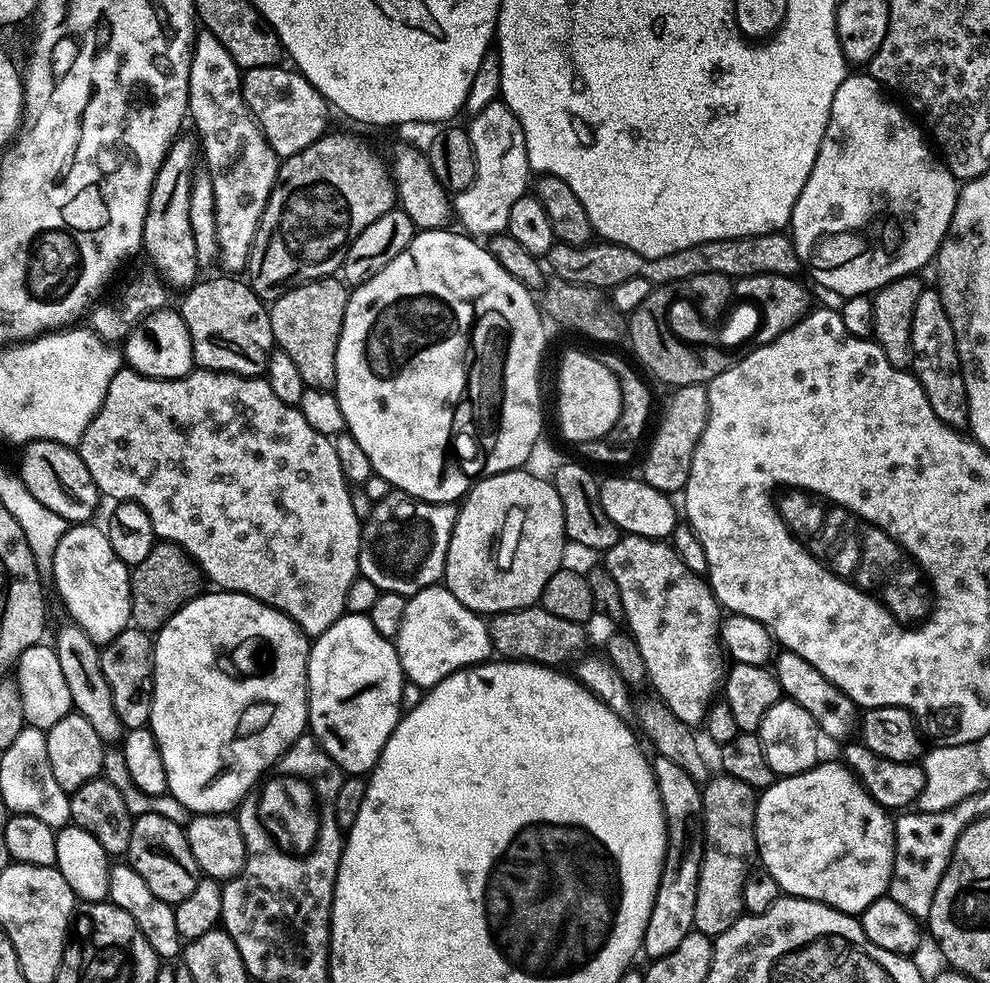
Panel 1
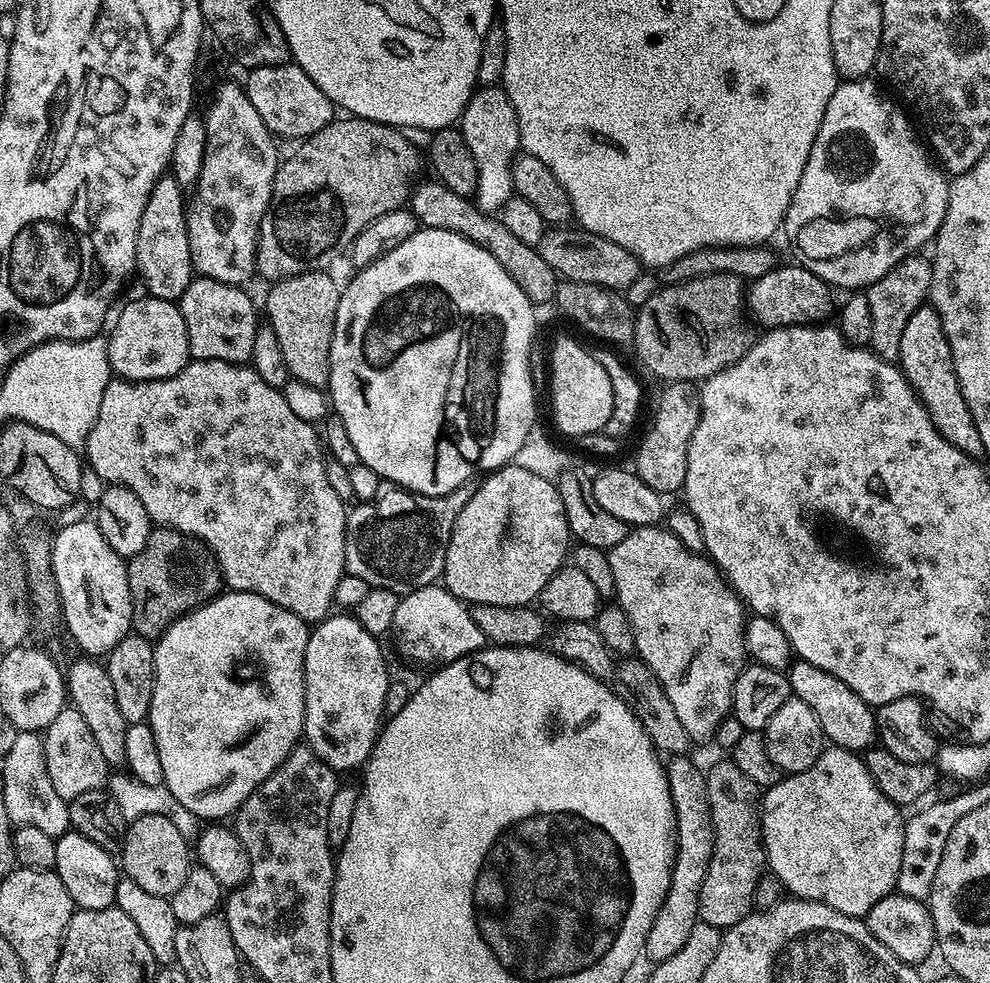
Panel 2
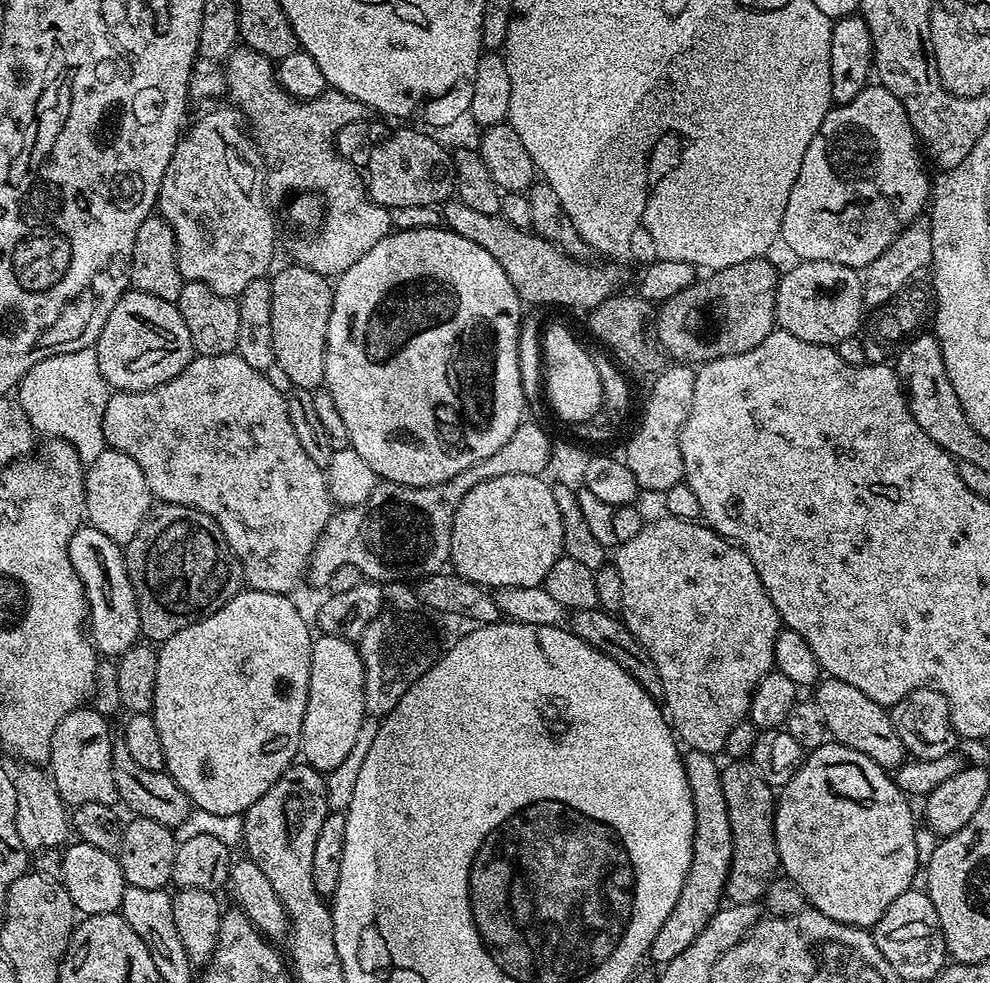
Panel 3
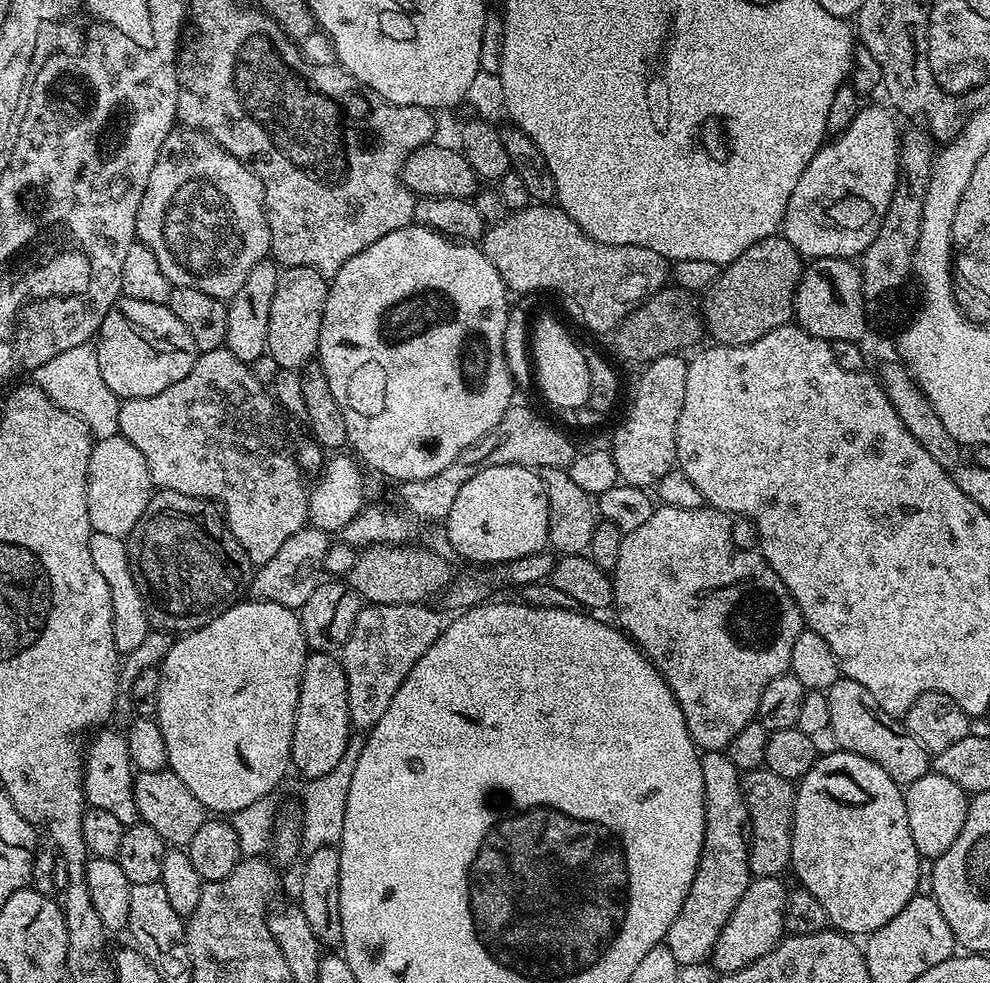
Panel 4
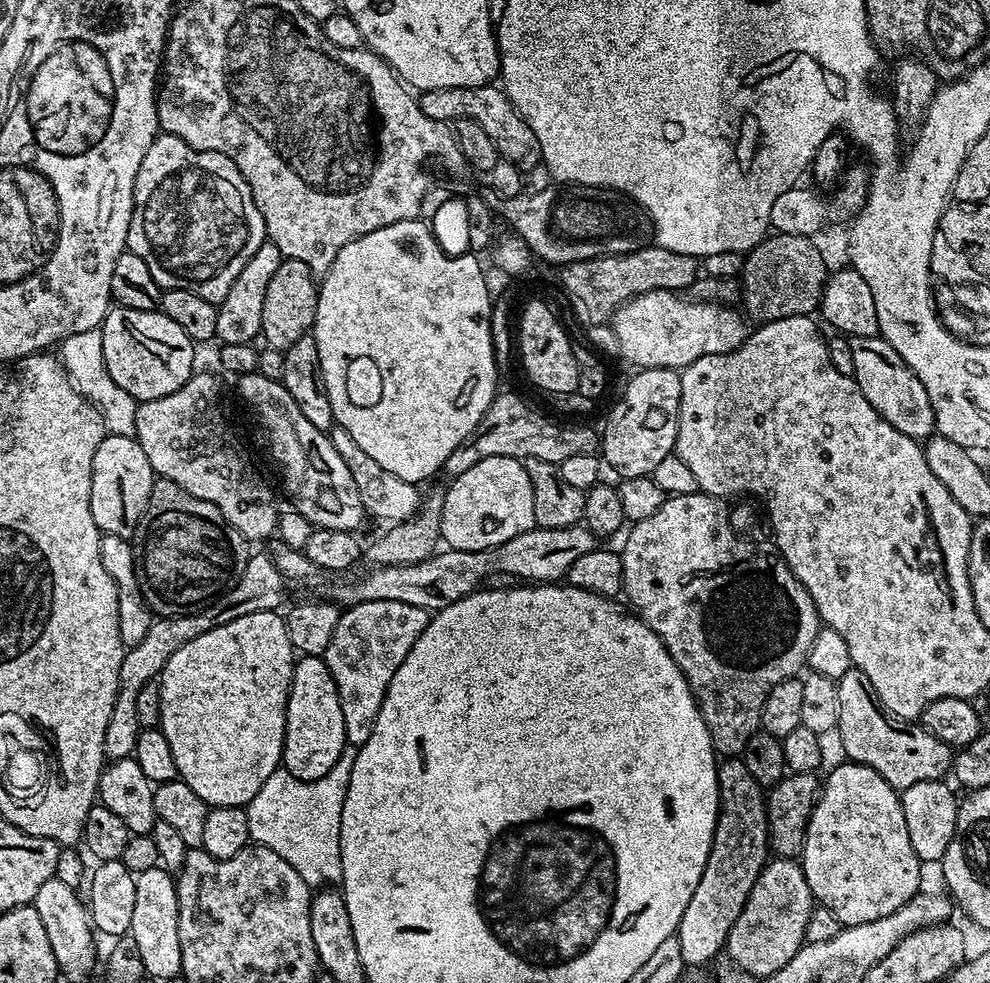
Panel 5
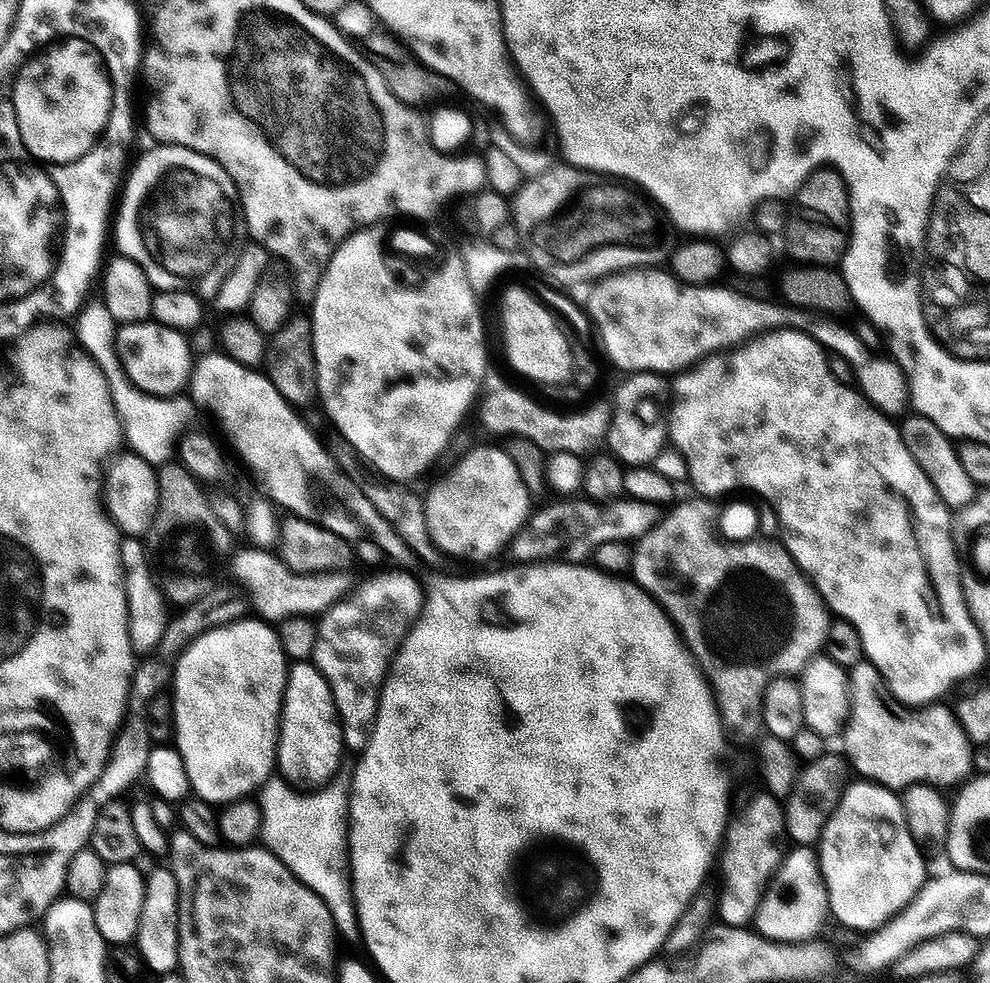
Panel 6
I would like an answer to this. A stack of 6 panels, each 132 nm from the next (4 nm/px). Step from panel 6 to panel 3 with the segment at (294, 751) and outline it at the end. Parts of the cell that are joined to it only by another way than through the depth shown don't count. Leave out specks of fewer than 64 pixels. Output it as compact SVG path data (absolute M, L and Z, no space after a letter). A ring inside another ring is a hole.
M317 635L312 641L308 701L300 731L303 763L321 774L333 772L350 754L365 719L364 667L357 645L337 636Z

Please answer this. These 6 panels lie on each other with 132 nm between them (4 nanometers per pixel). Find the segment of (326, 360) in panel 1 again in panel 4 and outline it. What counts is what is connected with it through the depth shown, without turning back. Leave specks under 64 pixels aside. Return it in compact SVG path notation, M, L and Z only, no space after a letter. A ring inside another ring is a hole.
M306 266L284 268L274 290L274 302L270 302L270 326L268 327L268 351L279 369L302 369L317 359L320 351L320 331L324 307L328 301L329 281L318 270Z

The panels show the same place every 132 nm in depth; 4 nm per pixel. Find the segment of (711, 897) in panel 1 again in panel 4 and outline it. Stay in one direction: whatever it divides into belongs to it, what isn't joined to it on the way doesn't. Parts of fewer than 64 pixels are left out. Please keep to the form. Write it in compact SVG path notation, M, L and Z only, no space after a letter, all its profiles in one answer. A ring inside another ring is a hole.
M757 770L743 777L742 787L748 802L748 865L752 875L783 877L792 863L792 823L796 809L793 781L778 778L778 774L767 770Z

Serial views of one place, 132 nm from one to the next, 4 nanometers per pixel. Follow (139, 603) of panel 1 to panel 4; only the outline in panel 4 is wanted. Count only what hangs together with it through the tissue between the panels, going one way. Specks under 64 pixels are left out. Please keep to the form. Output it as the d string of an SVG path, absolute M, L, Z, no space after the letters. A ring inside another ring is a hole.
M165 488L153 491L150 502L142 514L142 518L138 518L134 530L126 538L126 543L128 546L128 565L134 574L134 582L144 599L144 605L148 611L148 622L153 629L162 632L171 632L173 634L187 634L195 629L201 628L203 624L209 624L214 618L218 618L223 612L230 610L235 604L241 603L249 595L254 575L252 559L249 558L248 551L240 545L238 538L234 538L234 534L228 528L227 519L225 519L221 509L213 501L203 500L201 496L178 494L174 490L166 490Z

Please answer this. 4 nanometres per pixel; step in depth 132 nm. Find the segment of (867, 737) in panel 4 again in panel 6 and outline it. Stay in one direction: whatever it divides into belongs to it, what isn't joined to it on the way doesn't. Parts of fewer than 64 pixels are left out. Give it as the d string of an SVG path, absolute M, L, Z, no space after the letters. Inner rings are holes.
M861 662L848 672L848 706L848 723L842 729L842 752L863 779L893 790L903 790L911 784L930 784L948 790L951 784L959 785L969 779L974 768L974 745L949 705L947 708L944 702L933 702L923 706L893 706L886 699L879 670L873 664Z

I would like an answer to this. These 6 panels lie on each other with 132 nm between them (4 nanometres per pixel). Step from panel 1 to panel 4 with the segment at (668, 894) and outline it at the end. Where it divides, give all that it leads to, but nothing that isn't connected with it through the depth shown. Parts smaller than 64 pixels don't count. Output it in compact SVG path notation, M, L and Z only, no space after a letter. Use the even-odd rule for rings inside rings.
M708 750L701 755L700 769L704 783L704 841L700 861L690 890L670 926L666 943L681 966L700 964L712 955L718 934L726 926L738 898L746 894L752 871L748 865L748 802L744 799L742 773L730 762L727 751Z

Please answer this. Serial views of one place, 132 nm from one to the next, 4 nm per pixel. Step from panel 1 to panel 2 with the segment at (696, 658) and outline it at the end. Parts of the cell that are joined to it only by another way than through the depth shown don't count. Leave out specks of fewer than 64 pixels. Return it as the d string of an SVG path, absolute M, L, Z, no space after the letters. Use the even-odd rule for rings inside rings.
M633 527L626 534L626 538L622 538L622 542L618 542L618 546L607 549L607 554L608 561L610 562L610 571L614 573L614 586L616 587L614 593L615 603L619 604L622 610L626 610L626 614L630 618L630 626L634 630L634 642L636 643L635 655L643 660L646 666L657 676L658 682L662 684L662 689L666 692L667 697L670 698L671 705L674 706L675 713L678 714L679 721L682 722L683 729L686 730L689 741L711 741L716 735L718 726L732 711L734 682L741 670L746 667L746 647L744 640L746 625L746 615L744 616L744 612L746 613L746 605L744 601L737 596L736 591L732 589L732 585L728 583L724 573L716 567L715 563L707 555L692 552L678 537L669 532L667 527Z

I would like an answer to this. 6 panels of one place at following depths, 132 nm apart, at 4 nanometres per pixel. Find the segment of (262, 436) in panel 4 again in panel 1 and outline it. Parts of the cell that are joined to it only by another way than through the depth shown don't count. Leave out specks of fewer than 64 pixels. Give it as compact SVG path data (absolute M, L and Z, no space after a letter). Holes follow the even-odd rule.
M124 366L120 371L114 374L114 378L110 378L110 386L106 390L106 396L102 398L100 408L94 414L92 421L86 426L86 430L82 434L78 451L82 462L86 462L86 470L90 470L90 478L94 478L96 489L100 492L101 497L112 499L112 502L127 502L129 504L137 504L142 506L142 510L146 510L146 514L150 514L150 526L154 526L157 537L161 541L169 544L176 544L184 549L193 560L196 561L201 573L205 577L208 576L213 580L217 589L226 592L241 592L250 598L254 598L258 602L262 602L271 608L277 608L282 614L286 614L292 621L298 625L309 638L321 636L323 632L331 626L335 620L340 619L346 612L346 594L350 590L352 583L356 581L356 577L360 571L360 533L362 531L362 516L356 513L356 504L352 501L350 485L348 480L342 474L342 466L338 466L338 454L336 453L335 443L329 437L318 434L314 430L314 426L310 426L310 422L306 422L306 418L302 418L299 407L282 402L276 395L274 390L270 390L267 379L259 376L235 376L232 372L209 372L207 370L193 370L187 376L180 376L176 380L154 380L150 376L144 376L141 372L135 372L133 368Z

